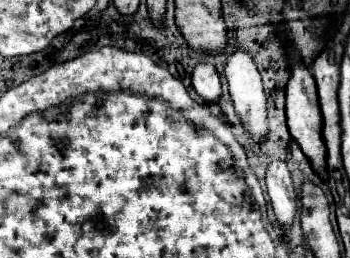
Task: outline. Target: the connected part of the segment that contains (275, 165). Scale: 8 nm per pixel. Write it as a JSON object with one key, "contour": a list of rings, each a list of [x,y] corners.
{"contour":[[[273,159],[267,165],[267,193],[271,197],[273,211],[281,225],[291,225],[297,211],[297,193],[285,161]]]}

